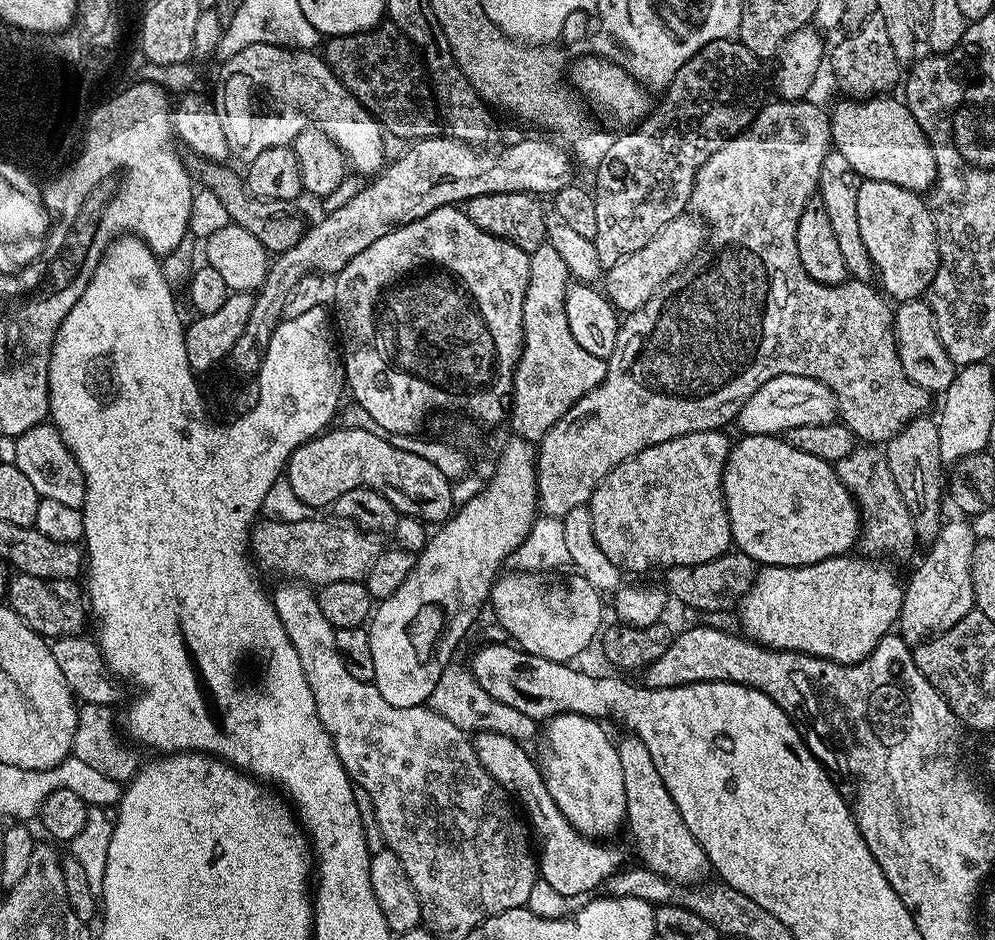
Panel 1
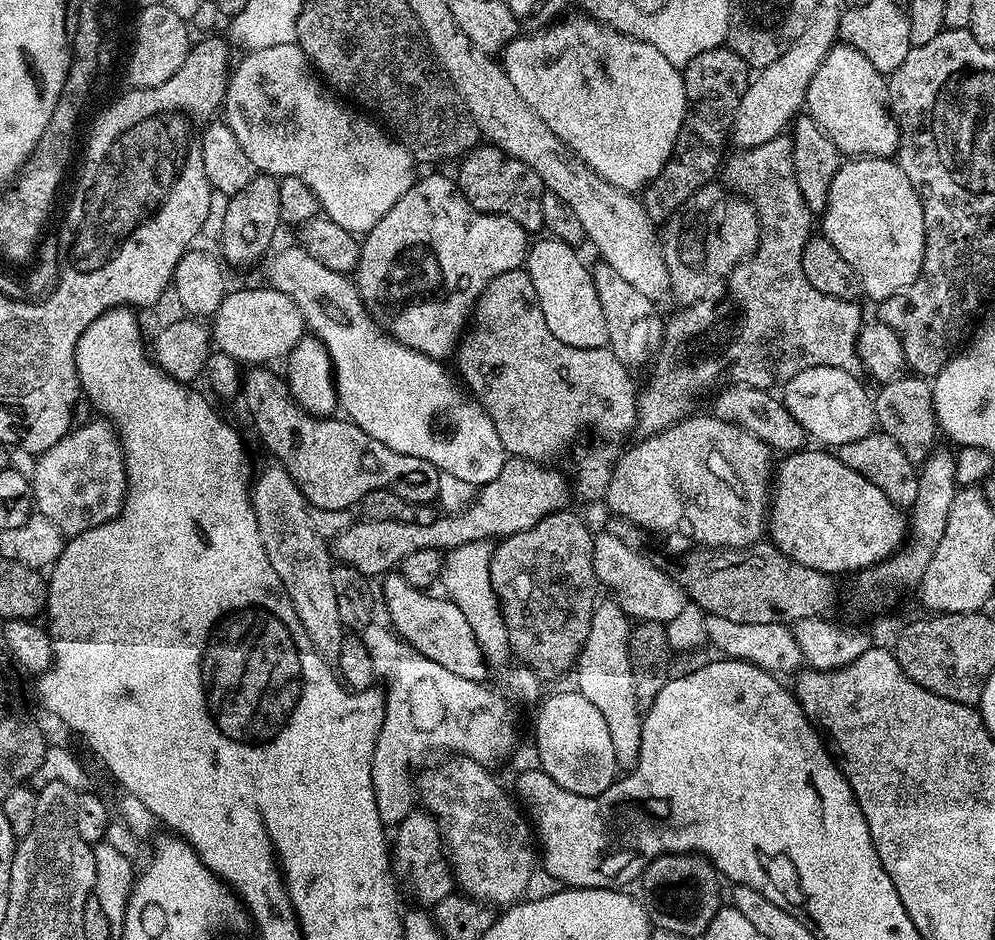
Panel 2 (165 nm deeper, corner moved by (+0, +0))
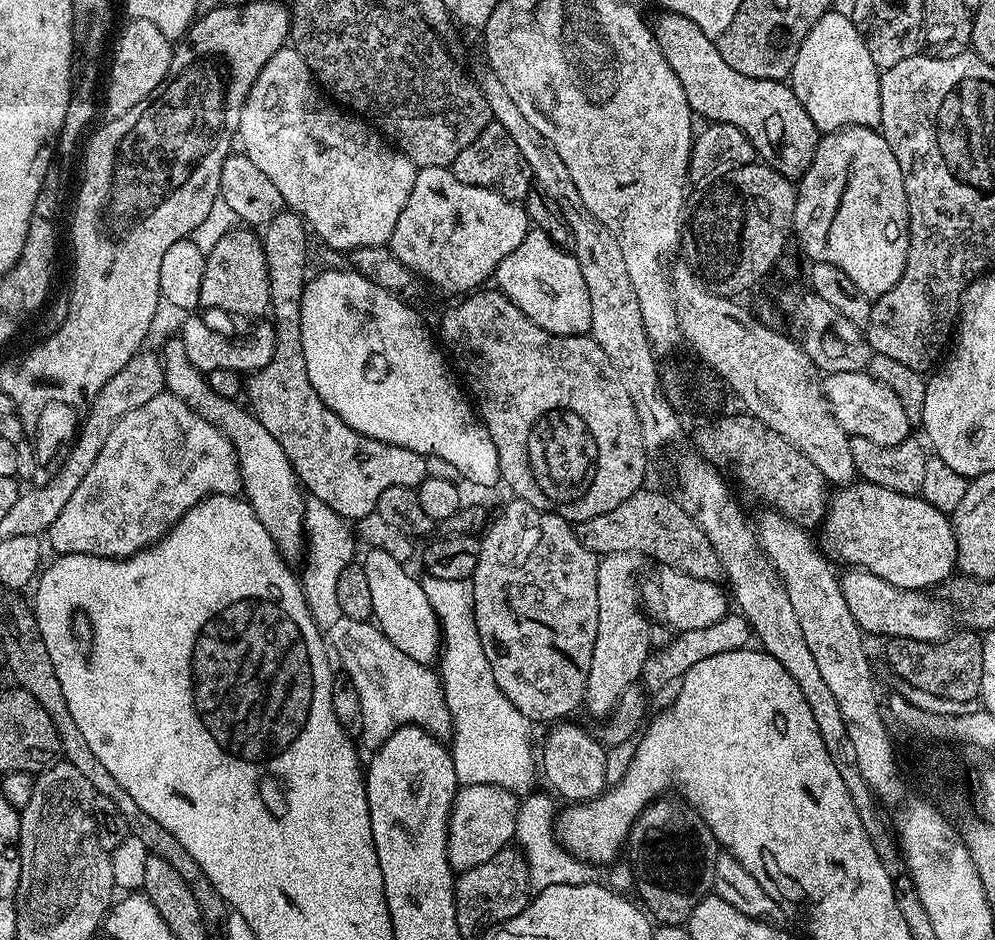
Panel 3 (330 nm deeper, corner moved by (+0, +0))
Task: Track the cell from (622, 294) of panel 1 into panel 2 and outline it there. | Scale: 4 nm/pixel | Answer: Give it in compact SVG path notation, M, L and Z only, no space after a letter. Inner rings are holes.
M720 182L705 184L679 210L667 217L665 224L668 225L662 228L659 250L664 255L666 270L669 272L671 295L684 300L680 302L704 302L712 298L716 291L719 293L729 274L742 261L753 256L760 244L760 223L756 211L744 197L736 195Z

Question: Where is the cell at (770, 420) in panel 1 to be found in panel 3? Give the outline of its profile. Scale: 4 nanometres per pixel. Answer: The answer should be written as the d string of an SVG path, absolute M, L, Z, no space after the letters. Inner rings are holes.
M867 371L833 372L823 377L822 387L833 418L849 436L870 438L870 442L878 442L878 446L898 446L909 439L908 415L902 410L902 402L898 402L898 394L869 376Z

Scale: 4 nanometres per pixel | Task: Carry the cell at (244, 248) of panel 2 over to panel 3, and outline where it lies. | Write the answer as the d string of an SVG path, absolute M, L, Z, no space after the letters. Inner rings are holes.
M237 226L226 233L204 257L202 274L201 305L206 309L217 308L232 316L260 316L270 308L268 267L264 257L261 237L251 227Z

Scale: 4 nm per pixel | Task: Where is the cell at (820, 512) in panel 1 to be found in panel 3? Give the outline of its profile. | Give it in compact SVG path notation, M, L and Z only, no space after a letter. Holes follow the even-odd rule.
M856 482L849 486L844 486L839 489L840 492L831 497L828 501L828 510L826 519L823 521L822 527L819 529L818 536L819 543L822 545L823 551L829 557L837 556L840 560L845 560L845 565L862 568L869 576L874 576L878 580L885 580L899 588L911 588L913 590L932 590L937 586L943 585L945 582L953 579L954 573L957 571L958 565L956 563L956 531L952 528L952 521L949 513L938 510L934 506L930 506L930 502L926 502L919 495L907 496L906 494L898 494L894 490L886 490L877 484L869 484L867 482Z

